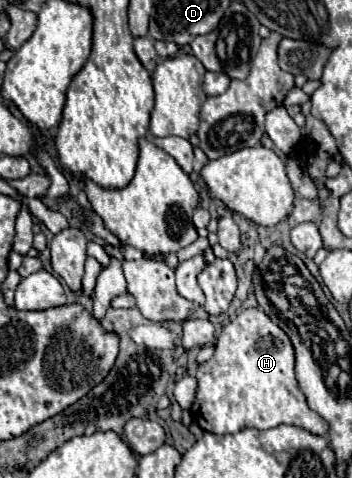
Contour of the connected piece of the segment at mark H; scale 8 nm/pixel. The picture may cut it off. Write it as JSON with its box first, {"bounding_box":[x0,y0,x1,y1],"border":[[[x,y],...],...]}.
{"bounding_box":[191,309,325,435],"border":[[[245,309],[223,327],[213,357],[199,365],[199,387],[191,415],[203,431],[215,435],[237,433],[245,427],[271,429],[283,423],[325,435],[325,421],[307,407],[293,367],[295,357],[289,337],[261,309]]]}

